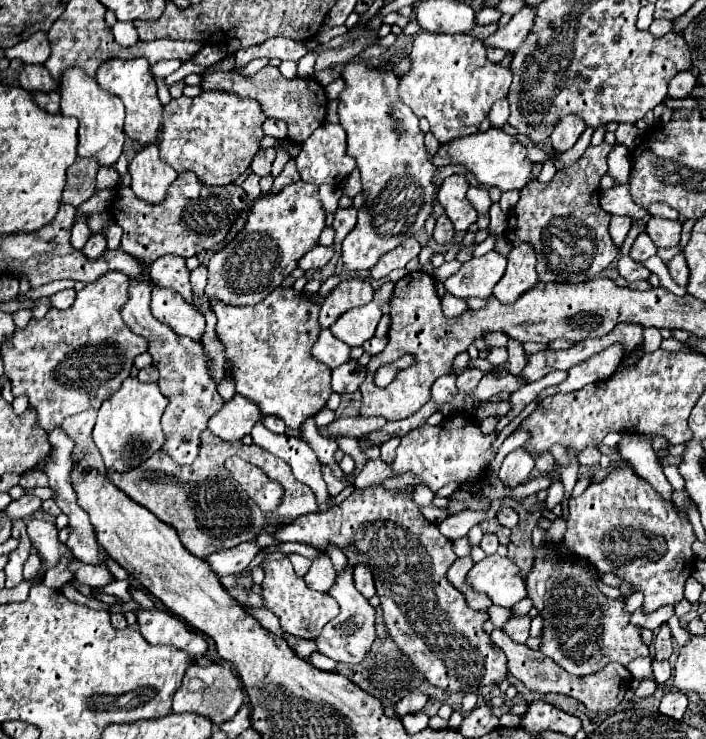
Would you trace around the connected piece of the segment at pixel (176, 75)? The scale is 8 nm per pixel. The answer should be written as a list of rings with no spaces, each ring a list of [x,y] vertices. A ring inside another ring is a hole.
[[[183,63],[182,66],[172,73],[172,75],[169,75],[164,79],[164,82],[166,85],[169,87],[170,85],[174,84],[177,81],[180,81],[184,79],[187,75],[189,74],[198,74],[198,75],[203,75],[204,72],[206,71],[206,67],[201,67],[199,65],[196,65],[194,63]]]

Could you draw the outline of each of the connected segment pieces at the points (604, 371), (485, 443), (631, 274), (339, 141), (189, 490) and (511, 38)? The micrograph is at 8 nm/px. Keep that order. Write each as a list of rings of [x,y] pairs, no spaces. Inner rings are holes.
[[[620,343],[618,345],[610,345],[602,353],[598,353],[594,357],[590,357],[588,361],[572,367],[568,371],[568,379],[564,383],[544,389],[540,393],[540,397],[554,395],[554,393],[560,393],[560,391],[574,391],[574,389],[580,389],[580,387],[584,387],[588,383],[596,383],[596,381],[608,379],[616,371],[616,367],[620,365],[622,353],[624,353],[624,347]]]
[[[446,417],[440,425],[430,427],[428,423],[412,429],[406,433],[396,449],[396,459],[390,465],[396,475],[402,475],[406,471],[412,471],[414,475],[422,477],[424,483],[436,493],[440,487],[448,483],[468,483],[478,479],[486,473],[488,463],[494,459],[496,453],[490,451],[490,443],[496,439],[496,433],[482,435],[480,427],[472,423],[472,419],[462,417]]]
[[[622,257],[622,259],[620,259],[620,263],[618,263],[618,273],[620,273],[626,281],[630,281],[630,283],[632,283],[632,281],[640,281],[640,279],[648,281],[648,277],[650,277],[650,271],[648,271],[644,265],[632,261],[630,257]]]
[[[324,123],[320,125],[310,137],[308,141],[304,141],[302,145],[302,153],[294,159],[300,179],[306,183],[328,183],[328,185],[340,185],[356,167],[356,161],[352,157],[346,155],[346,137],[344,137],[344,129],[338,123]]]
[[[208,429],[202,433],[200,455],[192,465],[178,465],[176,461],[172,461],[172,457],[160,451],[128,473],[112,473],[110,481],[120,491],[124,491],[132,501],[146,507],[166,525],[174,527],[182,545],[200,559],[206,559],[214,551],[236,547],[242,541],[252,541],[252,537],[260,533],[278,531],[282,525],[292,523],[296,517],[318,511],[312,489],[304,489],[304,483],[294,479],[288,463],[284,463],[282,459],[278,459],[276,455],[268,453],[258,445],[244,445],[242,441],[222,441]],[[232,455],[238,455],[244,461],[260,467],[268,477],[282,485],[284,497],[276,511],[264,515],[258,509],[260,517],[254,517],[256,503],[248,499],[246,491],[234,491],[234,485],[226,475],[224,461]]]
[[[524,7],[504,27],[500,27],[494,35],[482,39],[482,45],[498,47],[498,49],[514,53],[524,43],[524,37],[528,35],[530,27],[532,27],[532,9]]]

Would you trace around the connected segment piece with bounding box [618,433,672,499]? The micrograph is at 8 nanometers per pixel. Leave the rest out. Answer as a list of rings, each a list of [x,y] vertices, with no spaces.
[[[638,433],[624,435],[622,443],[618,445],[620,455],[634,467],[634,471],[646,479],[656,491],[664,493],[664,499],[672,499],[672,487],[662,473],[660,459],[656,457],[654,449],[648,447],[648,441],[642,439]]]

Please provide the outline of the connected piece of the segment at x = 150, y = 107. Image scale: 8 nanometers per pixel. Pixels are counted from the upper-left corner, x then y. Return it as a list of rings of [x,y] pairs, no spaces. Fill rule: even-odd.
[[[110,59],[110,61],[104,61],[96,71],[96,79],[98,79],[100,87],[108,89],[110,93],[116,93],[124,101],[124,107],[126,107],[124,133],[142,145],[154,143],[158,137],[158,131],[160,131],[162,105],[160,105],[158,95],[156,95],[156,83],[154,83],[154,77],[150,73],[148,61],[144,61],[144,59],[132,59],[132,61]]]

